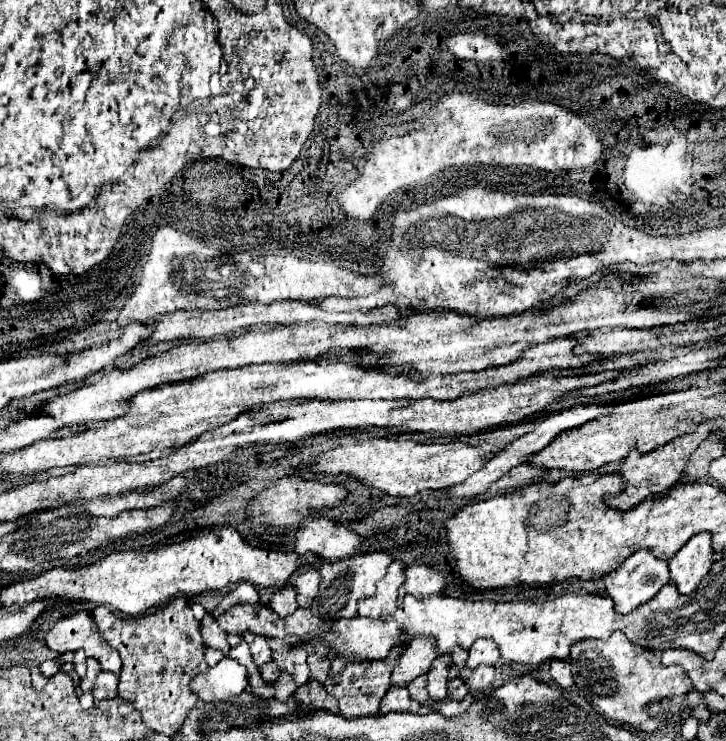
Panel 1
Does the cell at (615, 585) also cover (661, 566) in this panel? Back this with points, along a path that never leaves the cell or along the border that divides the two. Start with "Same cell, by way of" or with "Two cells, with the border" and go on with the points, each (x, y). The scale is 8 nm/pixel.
Same cell, by way of (620, 590)

